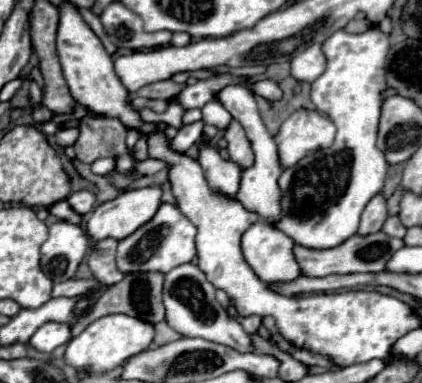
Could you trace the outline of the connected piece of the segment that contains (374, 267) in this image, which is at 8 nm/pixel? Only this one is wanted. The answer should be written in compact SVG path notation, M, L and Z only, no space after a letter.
M380 230L380 232L368 234L368 236L354 234L340 246L328 248L328 250L312 250L312 248L304 248L304 246L296 244L294 254L296 254L296 260L298 260L304 276L328 276L328 274L352 274L352 272L382 272L386 268L386 262L402 246L404 246L404 240L392 238Z

